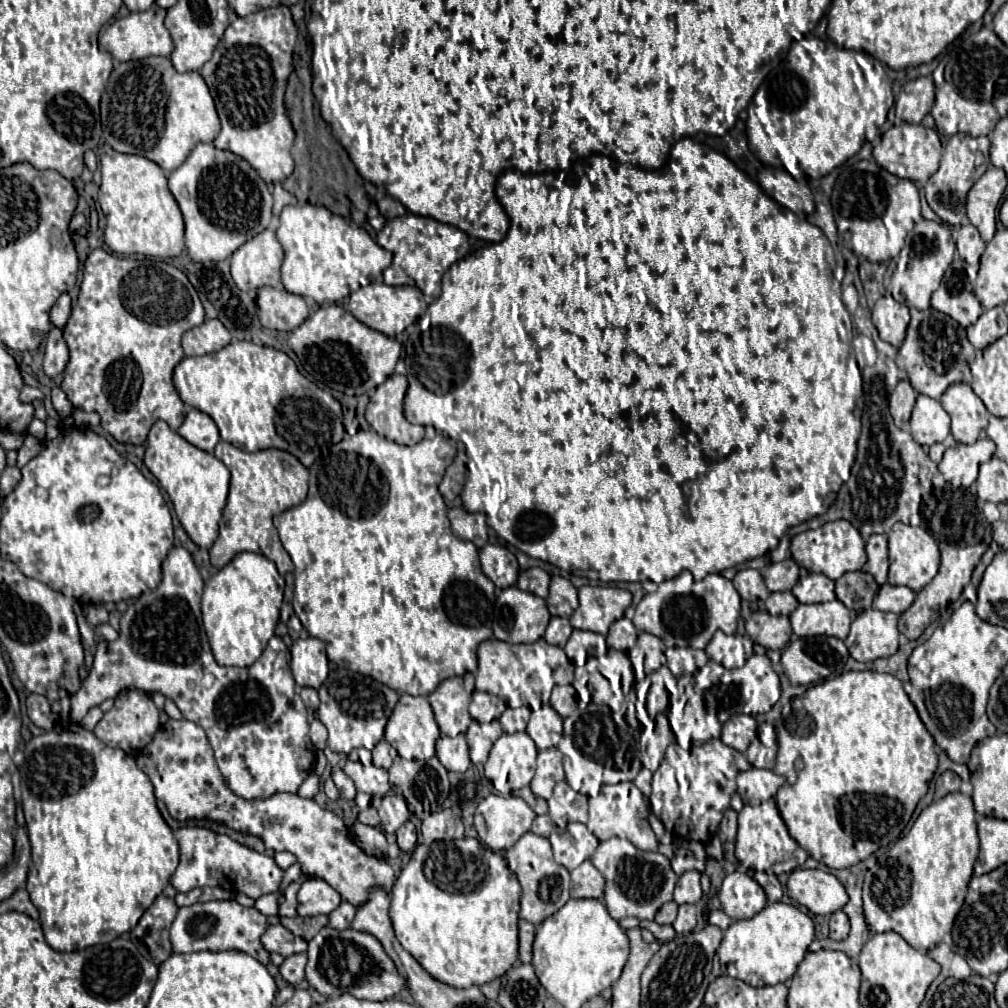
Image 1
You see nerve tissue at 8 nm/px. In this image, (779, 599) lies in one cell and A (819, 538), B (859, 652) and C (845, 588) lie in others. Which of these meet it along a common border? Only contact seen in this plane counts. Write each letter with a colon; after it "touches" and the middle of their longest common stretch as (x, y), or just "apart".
A: apart
B: apart
C: apart

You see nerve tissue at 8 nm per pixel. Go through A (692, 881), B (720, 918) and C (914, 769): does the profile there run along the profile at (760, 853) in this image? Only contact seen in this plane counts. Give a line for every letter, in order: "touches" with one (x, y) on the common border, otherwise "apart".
A: apart
B: apart
C: touches (787, 829)

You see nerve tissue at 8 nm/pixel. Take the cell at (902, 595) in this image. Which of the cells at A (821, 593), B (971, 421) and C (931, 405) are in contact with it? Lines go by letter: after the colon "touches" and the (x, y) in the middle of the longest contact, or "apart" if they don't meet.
A: apart
B: apart
C: apart

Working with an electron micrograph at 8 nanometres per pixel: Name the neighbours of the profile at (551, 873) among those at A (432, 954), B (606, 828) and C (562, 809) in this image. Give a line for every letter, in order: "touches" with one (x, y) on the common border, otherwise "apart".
A: touches (518, 881)
B: apart
C: apart

